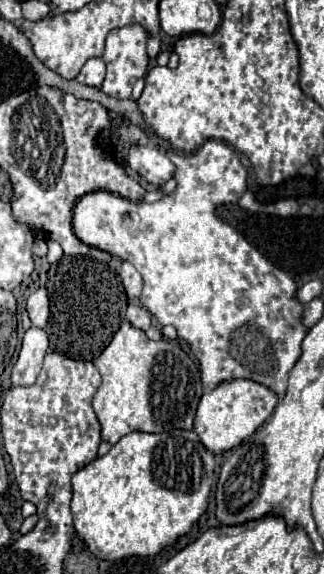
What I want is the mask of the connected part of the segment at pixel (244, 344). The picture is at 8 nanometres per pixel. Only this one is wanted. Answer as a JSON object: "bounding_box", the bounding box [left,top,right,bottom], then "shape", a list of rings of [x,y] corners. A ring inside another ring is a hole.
{"bounding_box":[73,140,307,400],"shape":[[[217,140],[205,142],[205,144],[203,144],[197,152],[193,152],[193,154],[177,154],[177,152],[173,152],[173,150],[165,150],[165,154],[167,154],[167,158],[175,164],[177,188],[175,188],[171,194],[163,196],[161,200],[157,200],[157,202],[153,202],[153,204],[147,204],[147,202],[135,202],[135,204],[133,204],[131,200],[125,200],[125,198],[115,196],[115,194],[105,192],[105,190],[85,194],[85,196],[75,204],[75,208],[73,208],[73,230],[75,230],[77,238],[79,238],[81,242],[85,242],[87,246],[93,246],[93,248],[99,248],[99,250],[103,250],[103,252],[109,252],[111,256],[121,258],[121,260],[127,260],[127,262],[131,262],[131,264],[137,268],[137,272],[143,276],[143,292],[141,292],[141,298],[139,298],[141,304],[159,320],[161,326],[165,326],[165,324],[175,326],[179,338],[183,338],[183,340],[189,342],[191,352],[195,354],[195,358],[197,358],[199,364],[201,364],[201,382],[203,382],[203,388],[205,388],[205,390],[217,388],[223,380],[251,378],[251,380],[255,380],[255,382],[259,382],[259,384],[271,388],[271,390],[277,394],[277,398],[281,400],[281,398],[285,396],[289,372],[291,372],[291,368],[297,364],[297,360],[299,360],[299,356],[301,356],[301,342],[303,342],[303,336],[307,334],[307,328],[303,326],[303,308],[305,308],[305,306],[303,306],[303,304],[297,300],[297,296],[295,296],[295,294],[297,294],[297,288],[295,288],[297,284],[295,284],[295,280],[293,280],[289,274],[285,274],[283,270],[271,266],[269,260],[267,260],[263,254],[257,252],[257,248],[253,248],[237,230],[233,230],[229,224],[221,222],[221,220],[217,218],[217,214],[215,214],[215,208],[217,208],[217,206],[229,204],[229,202],[237,202],[237,200],[245,194],[245,190],[247,190],[247,170],[245,170],[245,166],[241,164],[237,152],[235,152],[231,146],[227,146],[227,144],[223,144],[223,142],[217,142]],[[271,278],[275,278],[275,280],[273,280],[273,284],[267,284],[265,290],[261,290],[261,288],[249,288],[249,290],[247,290],[247,286],[257,286],[257,284],[267,282],[267,280],[271,280]]]}

